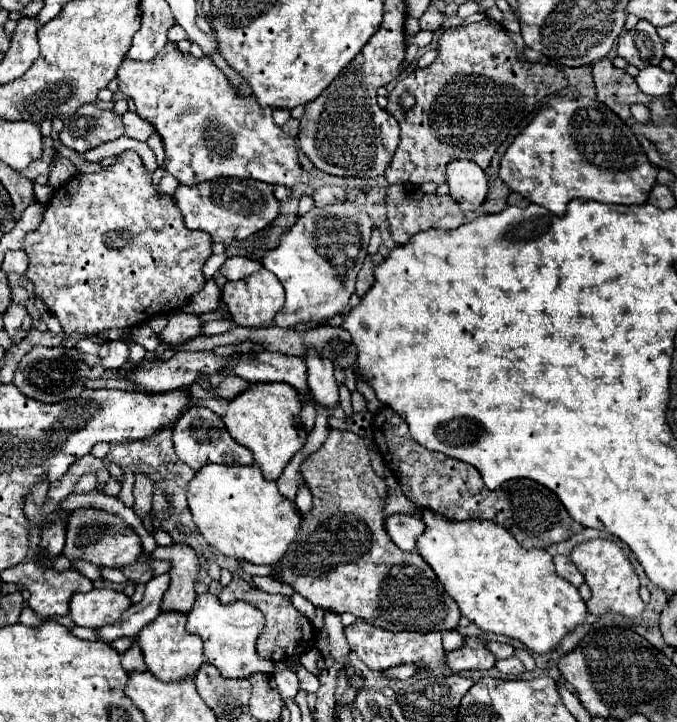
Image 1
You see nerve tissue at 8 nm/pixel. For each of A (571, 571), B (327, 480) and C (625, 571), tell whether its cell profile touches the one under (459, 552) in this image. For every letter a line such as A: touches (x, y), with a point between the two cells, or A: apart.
A: touches (562, 577)
B: touches (439, 581)
C: touches (587, 608)

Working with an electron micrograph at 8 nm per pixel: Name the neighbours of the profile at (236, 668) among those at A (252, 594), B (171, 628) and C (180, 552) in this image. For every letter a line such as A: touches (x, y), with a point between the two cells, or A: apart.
A: touches (262, 627)
B: touches (196, 636)
C: touches (192, 605)

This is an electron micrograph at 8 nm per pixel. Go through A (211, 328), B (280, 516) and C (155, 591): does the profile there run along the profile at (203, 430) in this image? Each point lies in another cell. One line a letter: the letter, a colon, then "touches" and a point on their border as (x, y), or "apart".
A: apart
B: touches (224, 464)
C: apart

